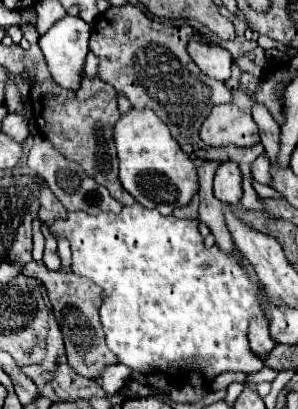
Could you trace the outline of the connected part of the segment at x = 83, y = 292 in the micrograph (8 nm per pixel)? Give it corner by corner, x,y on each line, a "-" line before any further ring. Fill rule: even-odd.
35,260
23,268
23,274
41,280
45,284
45,288
49,290
51,308
55,310
55,320
57,320
61,334
63,334
63,340
65,340
67,360
77,374
83,374
85,378
97,380
97,378
101,378
103,368
117,364
115,354
111,354
111,350
105,344
103,328
99,322
99,306
103,304
103,296
101,296
99,286
95,286
89,278
79,278
73,272
69,272
69,274
51,272
51,270
47,270
47,266
43,262
35,262

